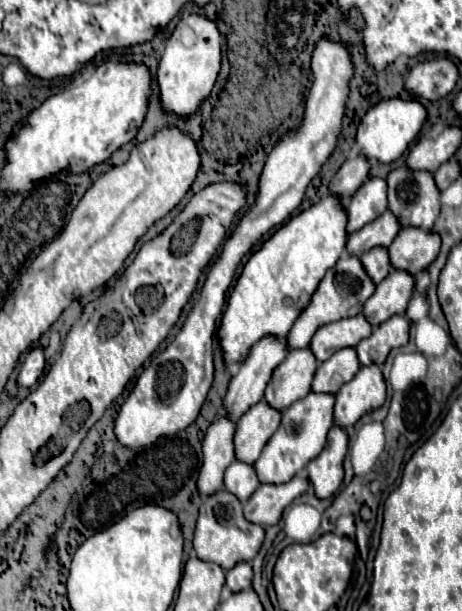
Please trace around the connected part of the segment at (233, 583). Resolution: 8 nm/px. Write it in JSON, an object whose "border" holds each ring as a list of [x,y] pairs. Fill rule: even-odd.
{"border":[[[240,563],[234,569],[226,571],[226,587],[230,591],[246,591],[252,585],[252,567],[248,563]]]}

